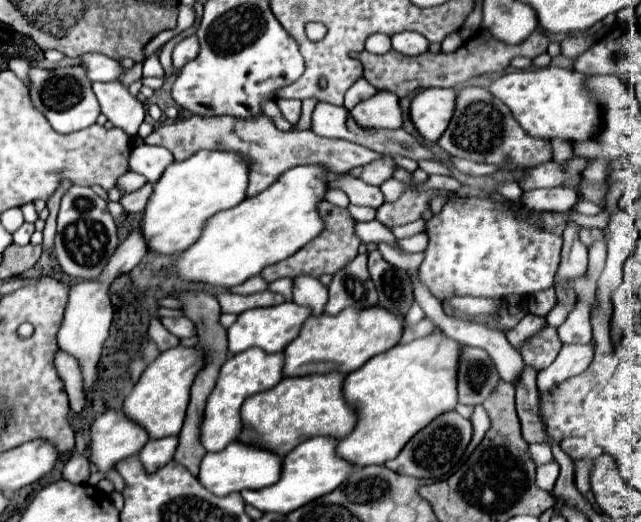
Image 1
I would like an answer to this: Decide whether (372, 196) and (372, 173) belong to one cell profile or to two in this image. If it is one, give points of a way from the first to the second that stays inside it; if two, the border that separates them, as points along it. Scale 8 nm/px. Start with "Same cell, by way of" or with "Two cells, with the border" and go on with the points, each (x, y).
Two cells, with the border (344, 173), (352, 177), (359, 177), (359, 180), (362, 180), (367, 184), (380, 187)

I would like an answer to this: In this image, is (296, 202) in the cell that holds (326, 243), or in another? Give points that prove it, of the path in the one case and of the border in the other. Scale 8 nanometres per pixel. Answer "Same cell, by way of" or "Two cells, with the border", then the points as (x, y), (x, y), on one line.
Two cells, with the border (298, 251), (304, 248), (305, 244), (312, 243), (323, 231), (324, 224), (317, 208), (319, 202), (322, 202), (324, 199)

